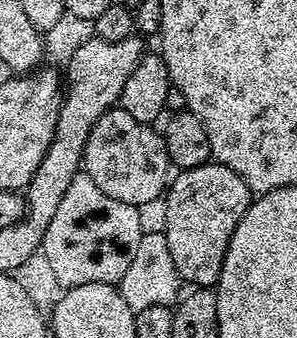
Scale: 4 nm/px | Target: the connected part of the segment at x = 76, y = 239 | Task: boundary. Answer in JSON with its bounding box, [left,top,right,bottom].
[41,172,144,288]

